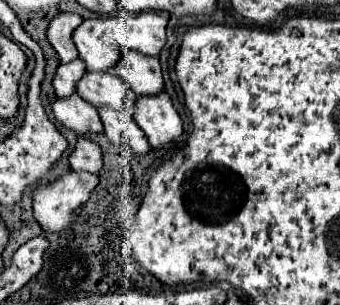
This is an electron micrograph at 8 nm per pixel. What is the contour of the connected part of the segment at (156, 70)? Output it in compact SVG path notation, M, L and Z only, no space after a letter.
M122 48L122 56L114 70L140 96L158 94L164 88L160 62L156 56L142 56L132 48Z

